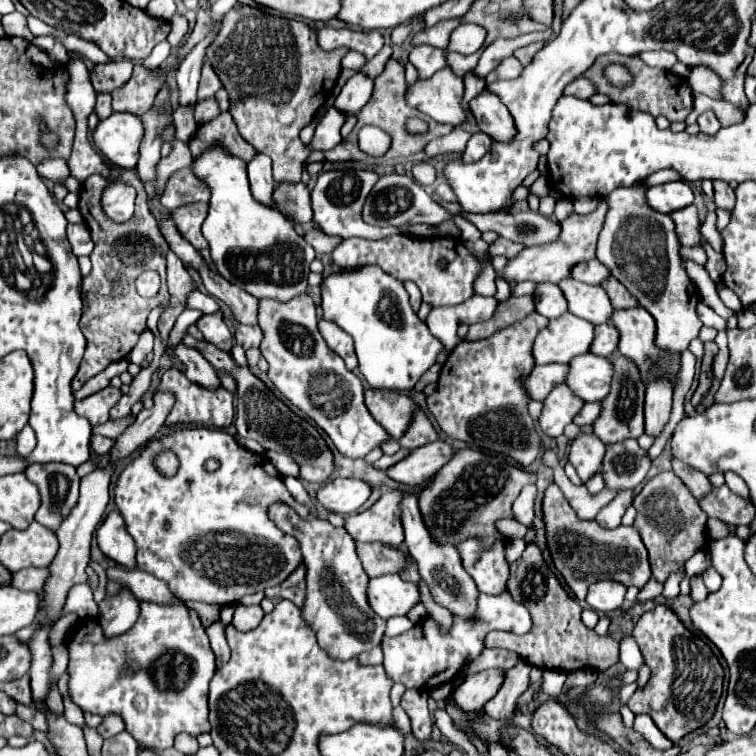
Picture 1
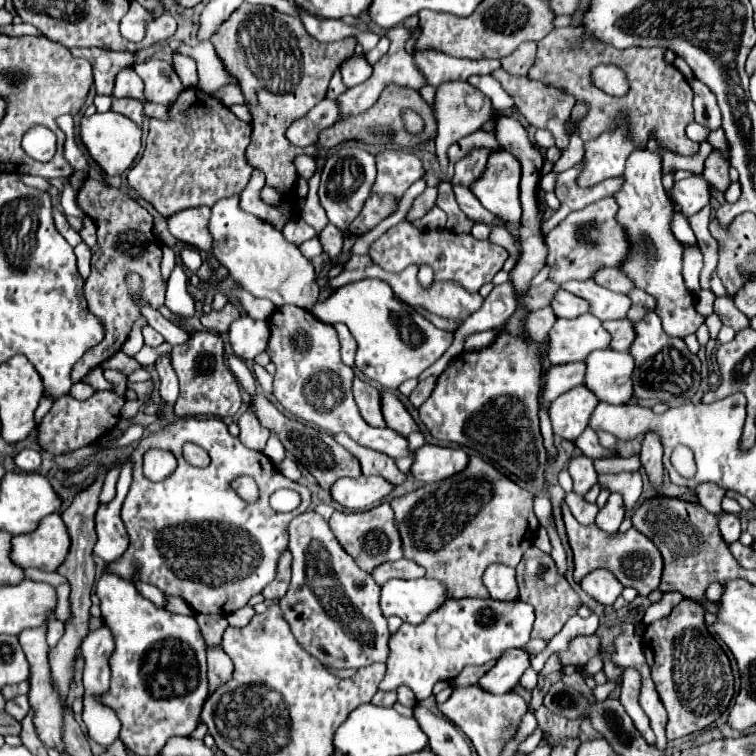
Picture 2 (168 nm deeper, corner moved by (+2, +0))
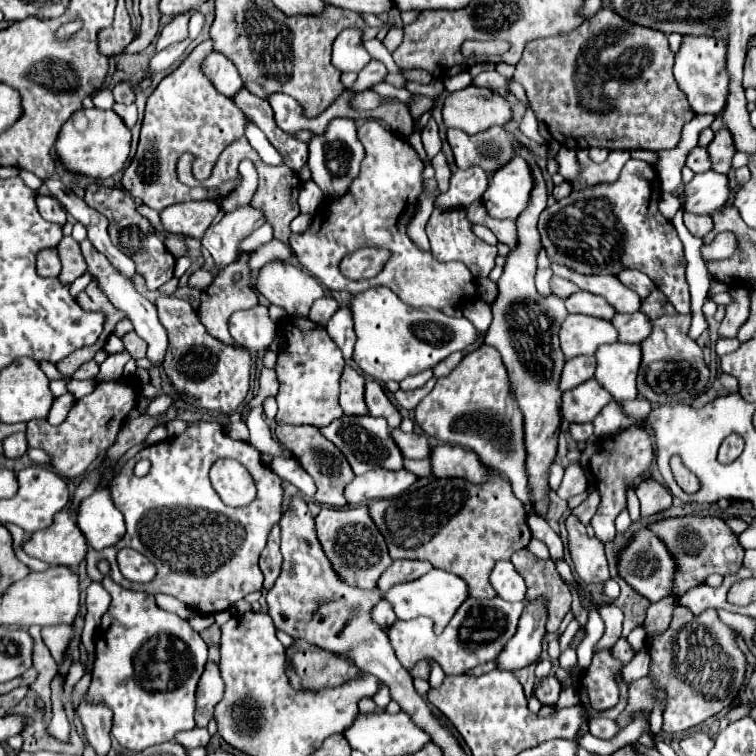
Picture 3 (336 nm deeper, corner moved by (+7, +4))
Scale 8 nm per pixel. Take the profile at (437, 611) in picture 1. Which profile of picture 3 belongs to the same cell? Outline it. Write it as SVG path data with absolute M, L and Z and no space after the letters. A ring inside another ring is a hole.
M409 559L393 561L393 565L387 571L383 571L383 575L379 577L379 591L383 593L395 583L419 579L421 575L425 575L431 569L433 569L433 565L429 561L409 561Z

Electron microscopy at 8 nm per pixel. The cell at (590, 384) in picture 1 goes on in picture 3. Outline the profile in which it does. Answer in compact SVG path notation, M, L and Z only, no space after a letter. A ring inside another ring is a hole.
M611 343L595 351L597 383L611 393L615 401L637 397L635 377L639 371L639 345Z

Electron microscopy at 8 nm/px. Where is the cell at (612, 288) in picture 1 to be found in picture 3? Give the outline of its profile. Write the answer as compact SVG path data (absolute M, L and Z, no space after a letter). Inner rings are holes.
M659 289L651 291L649 297L641 299L641 309L639 311L645 313L645 315L649 315L651 319L657 319L659 315L667 315L667 313L673 315L675 313L675 309L671 307L671 303L667 303L665 295Z

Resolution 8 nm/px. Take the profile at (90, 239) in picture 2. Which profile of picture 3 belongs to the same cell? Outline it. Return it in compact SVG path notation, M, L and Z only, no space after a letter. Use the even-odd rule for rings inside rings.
M89 239L81 241L81 253L83 253L85 261L87 261L89 273L97 279L99 287L105 291L105 295L109 297L109 301L111 301L117 309L121 309L121 311L127 313L129 321L131 321L133 327L135 327L135 333L137 333L141 339L147 341L147 345L149 345L149 349L147 349L147 359L149 359L151 363L155 363L157 367L161 367L163 361L165 361L165 353L167 353L167 331L165 331L163 325L159 323L155 305L149 303L143 295L139 295L139 293L135 291L135 285L133 285L129 279L123 279L123 275L117 275L117 271L115 271L115 269L111 267L111 263L107 261L107 257L101 255L99 251L95 251L95 247L93 247L93 243L91 243Z

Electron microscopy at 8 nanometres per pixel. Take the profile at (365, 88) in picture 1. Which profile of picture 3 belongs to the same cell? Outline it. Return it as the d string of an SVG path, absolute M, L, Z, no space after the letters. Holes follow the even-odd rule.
M343 31L335 43L333 43L333 67L339 69L341 73L359 73L367 63L371 61L371 57L367 55L367 51L363 49L361 43L361 31Z

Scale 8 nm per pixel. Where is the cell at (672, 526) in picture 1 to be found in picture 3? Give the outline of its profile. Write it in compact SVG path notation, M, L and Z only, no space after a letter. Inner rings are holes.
M713 515L667 517L651 523L649 531L653 531L665 543L667 551L675 559L675 577L671 593L677 597L683 595L687 589L701 585L711 573L735 575L743 563L743 547L739 545L737 535L733 535L731 529L719 517Z

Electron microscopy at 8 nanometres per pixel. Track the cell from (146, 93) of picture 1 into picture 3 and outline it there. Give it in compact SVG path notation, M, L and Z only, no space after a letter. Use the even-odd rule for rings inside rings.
M115 103L115 105L113 105L113 111L125 121L125 125L127 125L129 129L135 125L135 121L137 121L137 105L135 105L135 103L133 103L133 105Z

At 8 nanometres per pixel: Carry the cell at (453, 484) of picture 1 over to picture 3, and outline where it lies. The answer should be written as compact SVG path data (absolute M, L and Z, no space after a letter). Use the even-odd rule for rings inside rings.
M491 475L489 481L479 485L457 477L433 479L417 491L403 493L395 499L371 501L367 507L371 511L371 517L375 519L375 525L387 539L391 559L425 559L435 569L455 573L467 583L471 597L495 597L495 591L489 585L489 575L495 563L501 559L511 559L511 555L527 547L531 539L523 503L515 499L509 481L501 479L499 475Z

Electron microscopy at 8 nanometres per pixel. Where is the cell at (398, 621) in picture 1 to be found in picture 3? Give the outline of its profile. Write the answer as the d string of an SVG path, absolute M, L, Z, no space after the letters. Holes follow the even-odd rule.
M381 599L381 603L375 605L375 607L377 607L377 611L375 611L373 619L375 619L383 629L389 629L389 627L393 625L393 621L397 619L395 613L391 611L391 607L387 607L387 603L383 603L383 599Z

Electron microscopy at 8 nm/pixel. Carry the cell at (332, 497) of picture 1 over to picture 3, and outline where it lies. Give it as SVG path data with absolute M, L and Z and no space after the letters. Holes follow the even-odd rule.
M373 469L353 477L353 481L345 485L345 499L349 505L367 503L373 499L395 499L405 493L415 481L417 477L405 469Z

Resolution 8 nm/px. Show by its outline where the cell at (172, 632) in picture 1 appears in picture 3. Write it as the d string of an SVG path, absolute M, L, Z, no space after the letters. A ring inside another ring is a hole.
M109 577L103 579L103 587L111 595L111 605L101 619L99 635L95 639L97 655L93 663L93 681L89 687L89 695L93 699L105 699L105 703L113 711L113 737L119 741L121 747L137 753L147 747L171 741L177 731L195 727L195 689L207 663L207 645L185 619L157 607L151 593L125 589L113 583ZM175 663L187 663L189 669L181 671Z

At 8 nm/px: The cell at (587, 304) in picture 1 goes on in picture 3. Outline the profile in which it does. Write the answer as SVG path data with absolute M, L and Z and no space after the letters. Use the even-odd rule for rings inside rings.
M553 265L553 273L575 283L583 291L603 297L617 313L635 313L639 309L641 297L623 283L619 283L615 275L581 275L565 265Z

